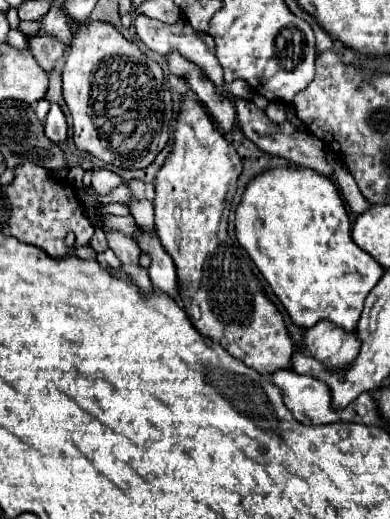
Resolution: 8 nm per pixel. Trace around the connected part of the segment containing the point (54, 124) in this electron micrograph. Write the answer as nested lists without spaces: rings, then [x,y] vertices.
[[[52,103],[50,111],[48,111],[48,117],[46,117],[46,121],[44,121],[44,133],[46,133],[46,137],[48,137],[50,141],[54,141],[54,143],[64,143],[66,137],[68,137],[66,131],[68,131],[68,125],[66,125],[64,113],[62,113],[60,105]]]

